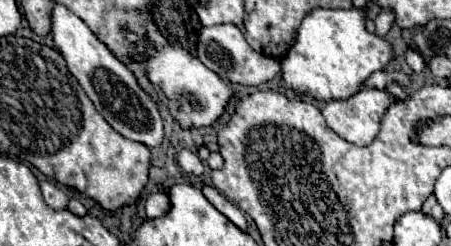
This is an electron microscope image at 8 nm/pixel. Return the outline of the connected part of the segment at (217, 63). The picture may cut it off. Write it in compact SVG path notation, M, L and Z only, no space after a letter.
M219 24L219 26L203 28L201 36L199 36L199 44L197 44L197 56L209 70L213 70L215 74L219 74L223 80L227 80L231 84L261 86L263 82L273 80L281 72L281 64L277 60L271 60L271 58L255 52L247 44L243 32L235 24Z

